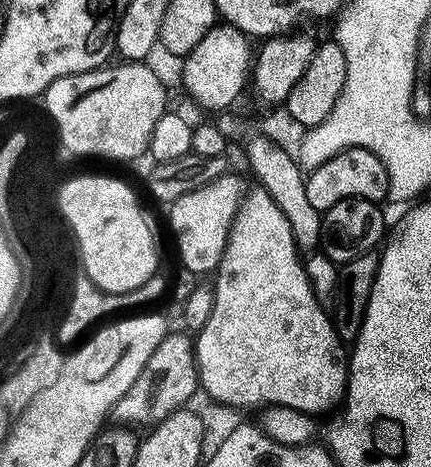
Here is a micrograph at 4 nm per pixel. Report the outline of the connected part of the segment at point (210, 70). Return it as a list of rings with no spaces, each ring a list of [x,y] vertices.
[[[223,21],[217,22],[215,27],[194,45],[194,49],[183,60],[184,87],[188,95],[200,107],[205,107],[211,113],[219,113],[231,108],[232,102],[244,91],[244,82],[250,79],[250,72],[254,67],[254,47],[251,47],[249,36]]]

